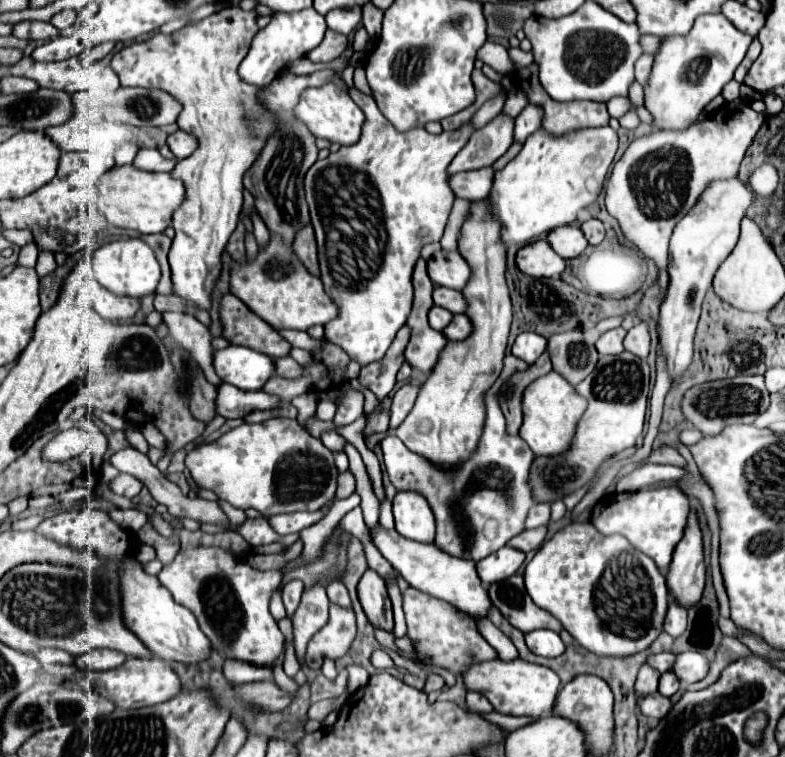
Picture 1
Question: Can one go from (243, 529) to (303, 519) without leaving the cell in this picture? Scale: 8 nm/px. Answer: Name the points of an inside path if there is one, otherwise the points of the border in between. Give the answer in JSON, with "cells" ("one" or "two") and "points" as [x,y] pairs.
{"cells":"two","points":[[269,519],[270,526],[272,526],[272,528],[278,534],[298,534]]}

